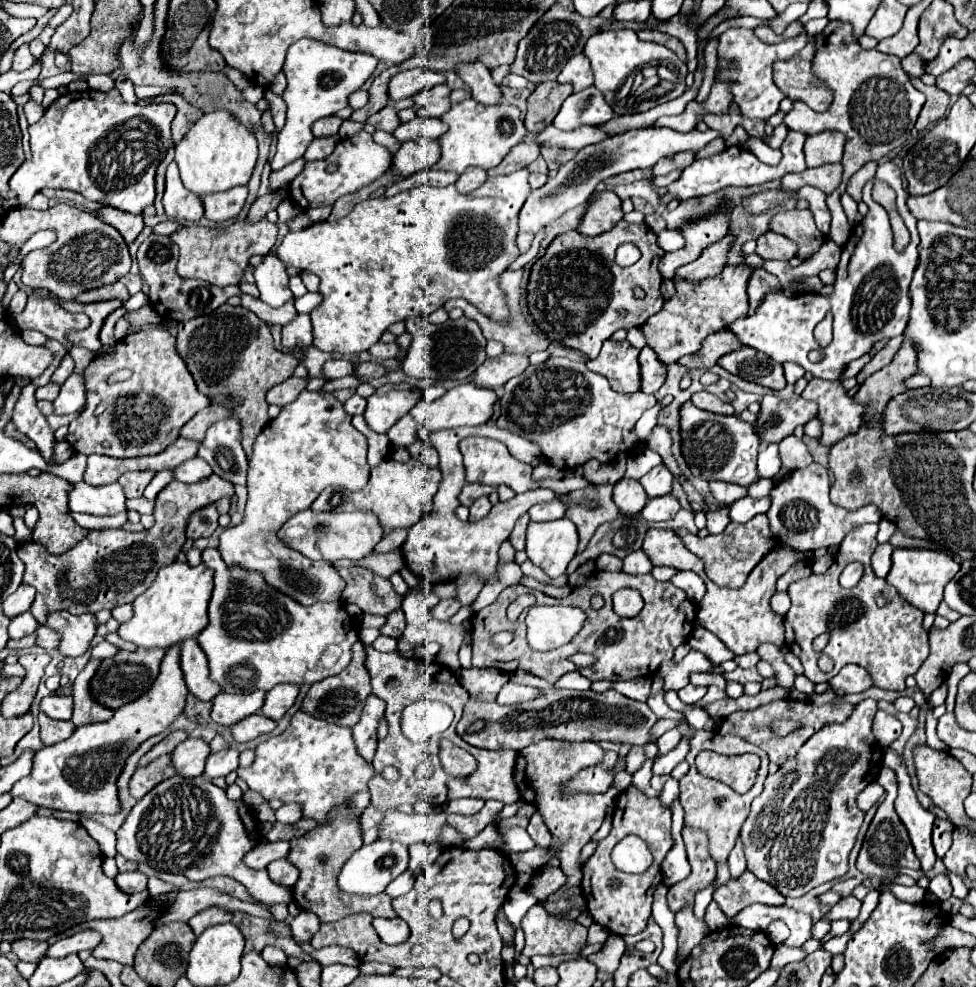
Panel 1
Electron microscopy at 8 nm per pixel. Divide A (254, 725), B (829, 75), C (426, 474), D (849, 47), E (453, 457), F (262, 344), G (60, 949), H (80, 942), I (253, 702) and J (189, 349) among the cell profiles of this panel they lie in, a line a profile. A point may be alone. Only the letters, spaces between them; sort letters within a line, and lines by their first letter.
A
B D
C
E
F J
G H
I

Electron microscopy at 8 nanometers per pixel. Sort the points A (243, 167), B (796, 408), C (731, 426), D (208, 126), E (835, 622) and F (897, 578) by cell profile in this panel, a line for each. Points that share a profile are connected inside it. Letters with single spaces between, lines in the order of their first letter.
A D
B
C
E
F

